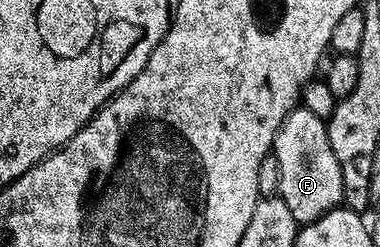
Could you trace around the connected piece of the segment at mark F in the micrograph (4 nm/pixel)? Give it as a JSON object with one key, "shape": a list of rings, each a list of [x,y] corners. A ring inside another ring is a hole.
{"shape":[[[295,108],[280,124],[274,149],[276,164],[280,164],[280,184],[277,197],[288,204],[299,224],[314,222],[329,210],[339,209],[344,202],[344,180],[340,176],[340,160],[328,144],[324,119],[301,108]]]}

